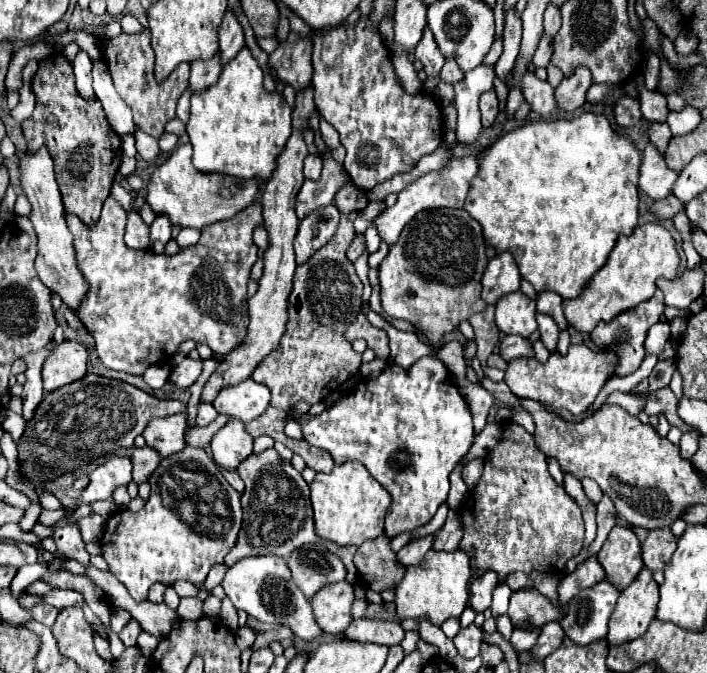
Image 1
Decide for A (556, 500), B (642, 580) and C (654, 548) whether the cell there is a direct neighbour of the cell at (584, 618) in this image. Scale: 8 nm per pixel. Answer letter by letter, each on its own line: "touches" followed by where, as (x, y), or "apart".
A: apart
B: touches (610, 614)
C: apart

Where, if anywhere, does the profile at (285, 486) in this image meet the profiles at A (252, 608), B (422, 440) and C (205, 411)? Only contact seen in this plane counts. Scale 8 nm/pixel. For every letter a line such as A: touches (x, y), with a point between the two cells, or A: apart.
A: touches (258, 555)
B: apart
C: apart

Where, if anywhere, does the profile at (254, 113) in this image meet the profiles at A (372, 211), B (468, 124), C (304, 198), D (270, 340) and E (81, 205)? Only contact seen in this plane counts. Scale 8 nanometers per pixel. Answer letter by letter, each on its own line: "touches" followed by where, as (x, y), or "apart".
A: apart
B: apart
C: apart
D: touches (283, 148)
E: apart

